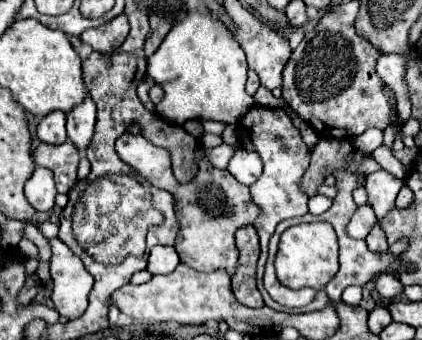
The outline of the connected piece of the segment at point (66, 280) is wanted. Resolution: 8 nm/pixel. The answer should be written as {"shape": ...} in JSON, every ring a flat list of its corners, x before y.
{"shape":[[58,238,50,240,52,244,52,260,50,272,54,280,52,300,60,316,74,320,84,314,88,306,88,294,92,290,94,278,84,268,82,260,72,254,72,250]]}

